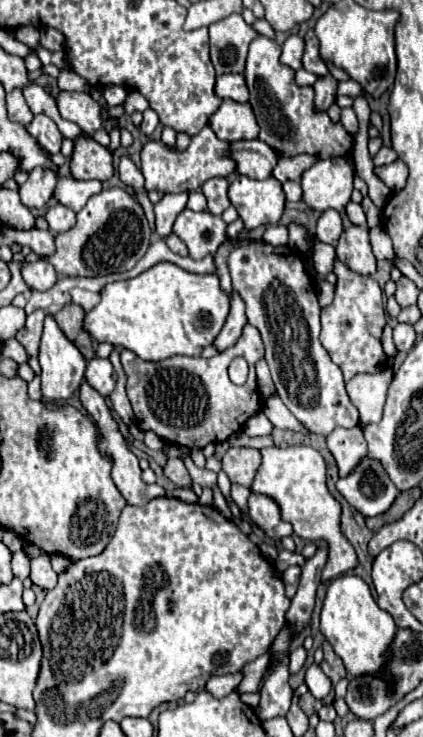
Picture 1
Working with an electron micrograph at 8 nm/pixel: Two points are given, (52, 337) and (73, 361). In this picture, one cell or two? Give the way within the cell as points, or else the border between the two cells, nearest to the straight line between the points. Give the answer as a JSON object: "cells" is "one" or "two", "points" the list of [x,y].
{"cells":"one","points":[[58,359]]}

